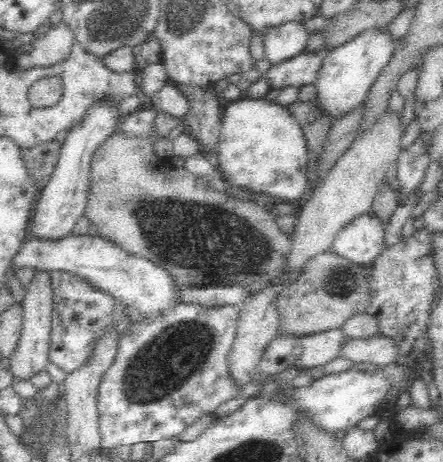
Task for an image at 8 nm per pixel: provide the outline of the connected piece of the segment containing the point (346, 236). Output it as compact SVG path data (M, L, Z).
M375 214L353 218L338 231L331 249L354 265L371 264L384 252L386 222Z

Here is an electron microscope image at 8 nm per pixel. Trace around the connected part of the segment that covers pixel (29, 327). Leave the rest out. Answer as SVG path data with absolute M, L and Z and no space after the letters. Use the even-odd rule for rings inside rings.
M40 271L26 288L27 292L21 301L23 307L23 327L16 346L8 357L10 374L14 380L29 380L47 369L49 364L49 346L51 340L51 314L53 310L52 289L50 289L50 273Z

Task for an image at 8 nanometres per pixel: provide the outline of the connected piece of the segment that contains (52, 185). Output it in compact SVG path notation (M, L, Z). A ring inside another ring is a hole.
M98 101L88 108L84 118L70 128L61 144L59 159L50 180L42 188L36 208L30 218L29 234L37 238L64 238L71 234L76 221L85 212L89 186L91 184L91 164L97 149L113 136L121 119L117 116L117 104Z

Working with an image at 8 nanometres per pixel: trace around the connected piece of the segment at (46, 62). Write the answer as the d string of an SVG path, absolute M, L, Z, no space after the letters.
M64 23L52 25L44 36L33 41L32 51L17 52L14 61L20 68L31 66L50 66L69 57L75 45L75 35Z

